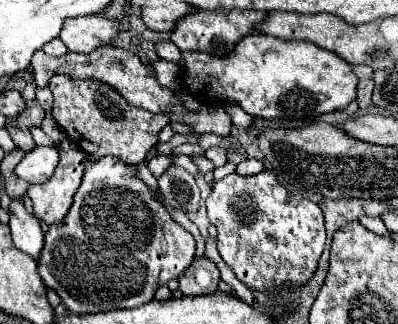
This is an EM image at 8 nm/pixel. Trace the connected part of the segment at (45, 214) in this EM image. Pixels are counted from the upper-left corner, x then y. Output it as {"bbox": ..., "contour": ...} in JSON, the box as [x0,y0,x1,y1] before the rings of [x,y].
{"bbox":[27,138,85,224],"contour":[[[69,138],[61,144],[61,162],[53,176],[43,184],[31,184],[27,194],[33,202],[33,212],[47,224],[59,224],[73,204],[73,196],[85,172],[85,152],[79,150]]]}

